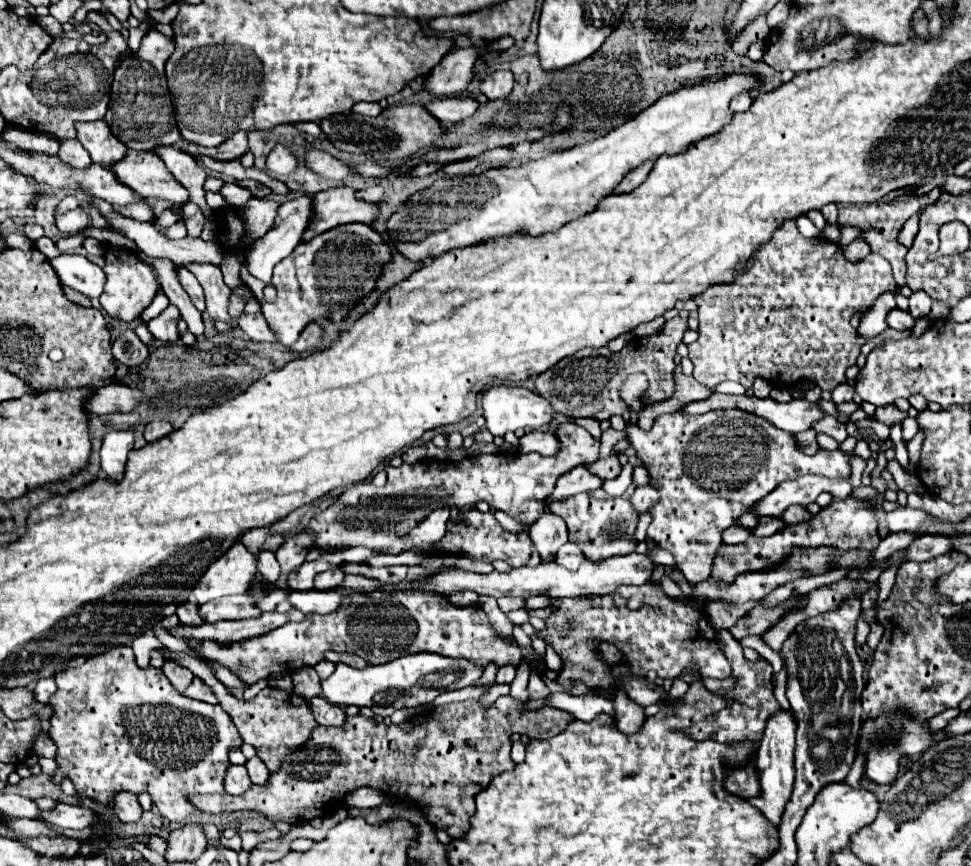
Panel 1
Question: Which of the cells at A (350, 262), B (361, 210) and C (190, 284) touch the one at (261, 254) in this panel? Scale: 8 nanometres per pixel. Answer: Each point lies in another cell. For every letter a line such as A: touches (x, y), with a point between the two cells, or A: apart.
A: touches (248, 268)
B: touches (312, 220)
C: apart

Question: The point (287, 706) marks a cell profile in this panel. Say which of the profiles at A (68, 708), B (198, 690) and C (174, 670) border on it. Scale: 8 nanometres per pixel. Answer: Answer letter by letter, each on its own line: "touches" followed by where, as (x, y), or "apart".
A: touches (232, 721)
B: touches (209, 687)
C: touches (182, 665)

